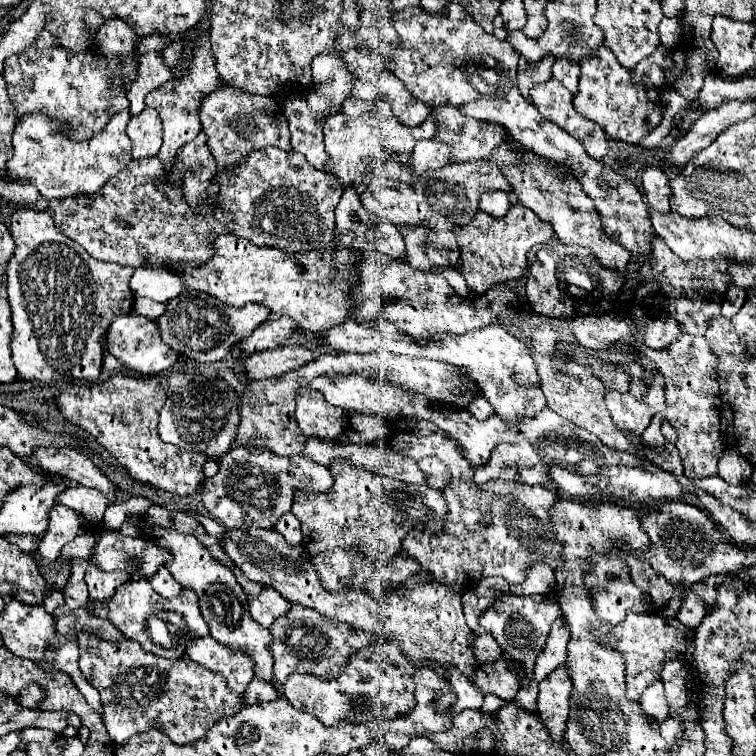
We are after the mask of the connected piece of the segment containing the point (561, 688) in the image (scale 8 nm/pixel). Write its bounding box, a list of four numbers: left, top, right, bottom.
[538,664,572,744]

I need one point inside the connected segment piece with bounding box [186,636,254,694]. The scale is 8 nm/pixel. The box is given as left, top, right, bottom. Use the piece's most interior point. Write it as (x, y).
(237, 670)

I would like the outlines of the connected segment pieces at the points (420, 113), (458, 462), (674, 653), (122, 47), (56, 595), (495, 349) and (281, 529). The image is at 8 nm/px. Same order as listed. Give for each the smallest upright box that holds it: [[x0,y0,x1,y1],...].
[[398,100,432,126],[392,420,564,586],[608,614,692,700],[94,18,138,58],[42,590,66,622],[416,326,546,426],[274,512,302,546]]

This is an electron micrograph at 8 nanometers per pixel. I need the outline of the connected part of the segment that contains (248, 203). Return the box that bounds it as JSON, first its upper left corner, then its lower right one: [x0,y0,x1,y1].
[48,148,342,268]

